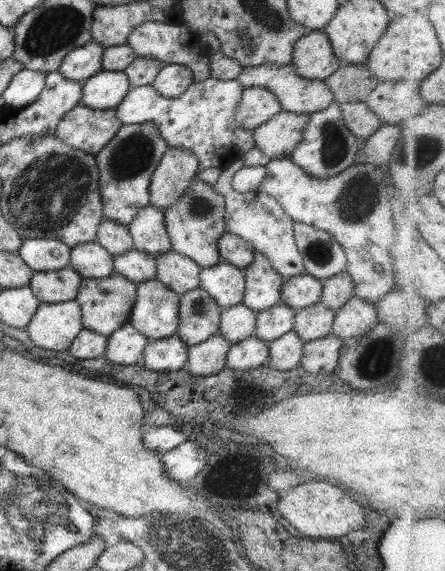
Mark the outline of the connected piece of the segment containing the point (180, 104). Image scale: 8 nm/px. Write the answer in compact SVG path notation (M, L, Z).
M208 78L193 81L176 99L164 99L151 85L129 86L128 94L115 107L115 116L121 125L154 124L167 146L186 149L196 156L199 170L209 167L222 169L225 164L240 159L242 153L255 147L251 132L234 122L234 110L242 90L243 87L236 79Z

